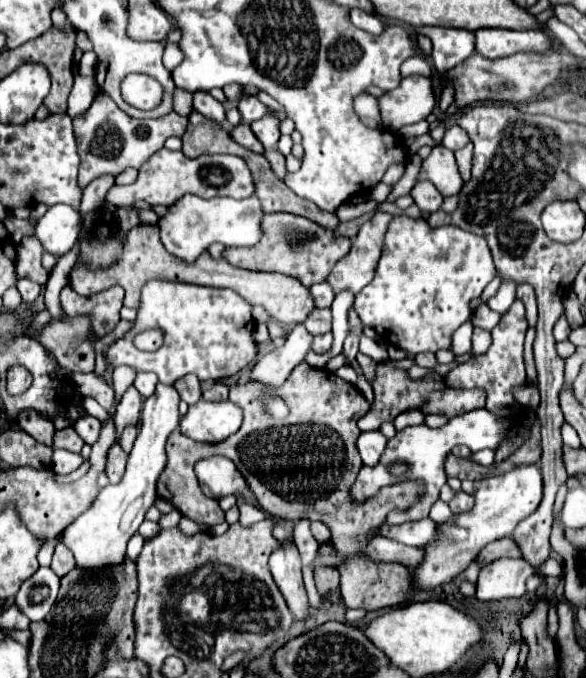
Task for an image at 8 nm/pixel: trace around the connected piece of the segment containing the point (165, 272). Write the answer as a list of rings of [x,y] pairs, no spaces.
[[[137,225],[125,237],[123,255],[113,267],[109,267],[105,271],[87,271],[87,269],[83,269],[83,265],[79,265],[71,273],[69,283],[79,295],[87,295],[87,297],[95,295],[99,291],[105,291],[117,283],[125,289],[125,307],[137,309],[141,289],[151,279],[167,279],[167,281],[209,285],[209,287],[229,287],[229,289],[237,291],[243,299],[247,299],[249,303],[263,305],[275,321],[279,321],[287,327],[303,323],[309,317],[309,313],[315,309],[315,301],[313,301],[309,287],[305,287],[295,277],[281,275],[281,273],[259,273],[259,271],[239,269],[239,267],[229,265],[225,259],[213,259],[207,251],[199,259],[195,259],[193,263],[187,263],[179,257],[173,257],[171,253],[165,251],[165,247],[159,239],[159,227],[157,225]]]

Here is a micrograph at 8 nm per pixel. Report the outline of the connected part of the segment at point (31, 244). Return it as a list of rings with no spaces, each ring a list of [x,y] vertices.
[[[30,236],[21,240],[17,251],[17,263],[15,263],[17,281],[31,279],[41,286],[47,283],[49,271],[41,265],[41,253],[43,253],[43,247],[36,237]]]

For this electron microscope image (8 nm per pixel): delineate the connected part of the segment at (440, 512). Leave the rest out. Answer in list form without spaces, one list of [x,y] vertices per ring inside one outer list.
[[[440,499],[434,503],[429,513],[429,517],[436,523],[443,523],[452,516],[453,513],[449,505]]]

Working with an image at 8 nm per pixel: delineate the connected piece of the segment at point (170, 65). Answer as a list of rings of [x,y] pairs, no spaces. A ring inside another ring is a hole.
[[[167,43],[165,45],[165,53],[163,53],[163,65],[167,71],[173,71],[183,59],[181,59],[181,49],[177,43]]]

